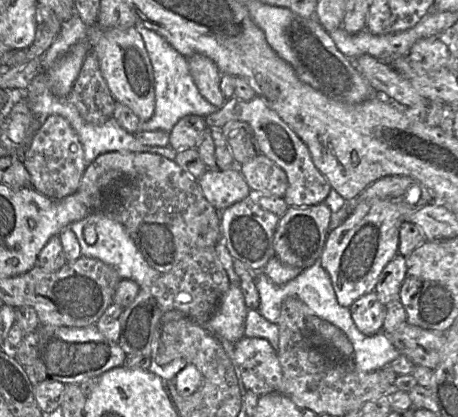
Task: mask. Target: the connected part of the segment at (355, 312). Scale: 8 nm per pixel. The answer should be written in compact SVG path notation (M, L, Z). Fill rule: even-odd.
M375 291L361 296L349 308L355 325L364 335L382 331L387 306L380 302Z

